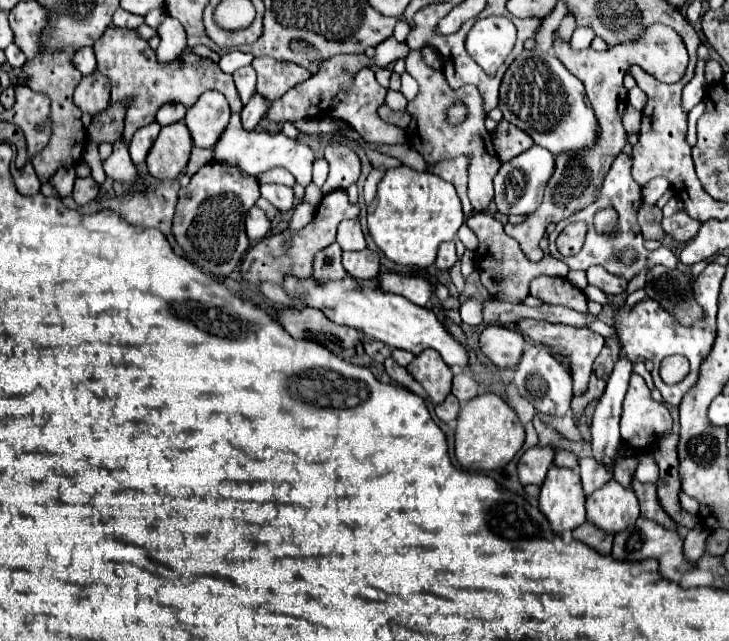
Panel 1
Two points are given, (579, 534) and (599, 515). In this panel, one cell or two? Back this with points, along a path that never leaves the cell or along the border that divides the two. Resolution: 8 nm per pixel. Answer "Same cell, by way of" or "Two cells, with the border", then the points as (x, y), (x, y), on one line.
Two cells, with the border (586, 521), (592, 522), (593, 524), (595, 524), (595, 526), (598, 526), (599, 528), (602, 528), (603, 530), (609, 532), (609, 534), (614, 535)

